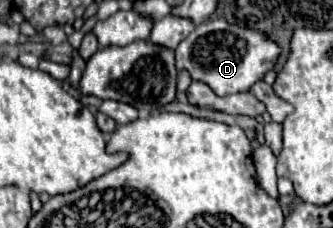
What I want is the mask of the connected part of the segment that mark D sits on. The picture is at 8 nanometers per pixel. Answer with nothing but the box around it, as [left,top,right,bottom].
[176,18,280,96]

